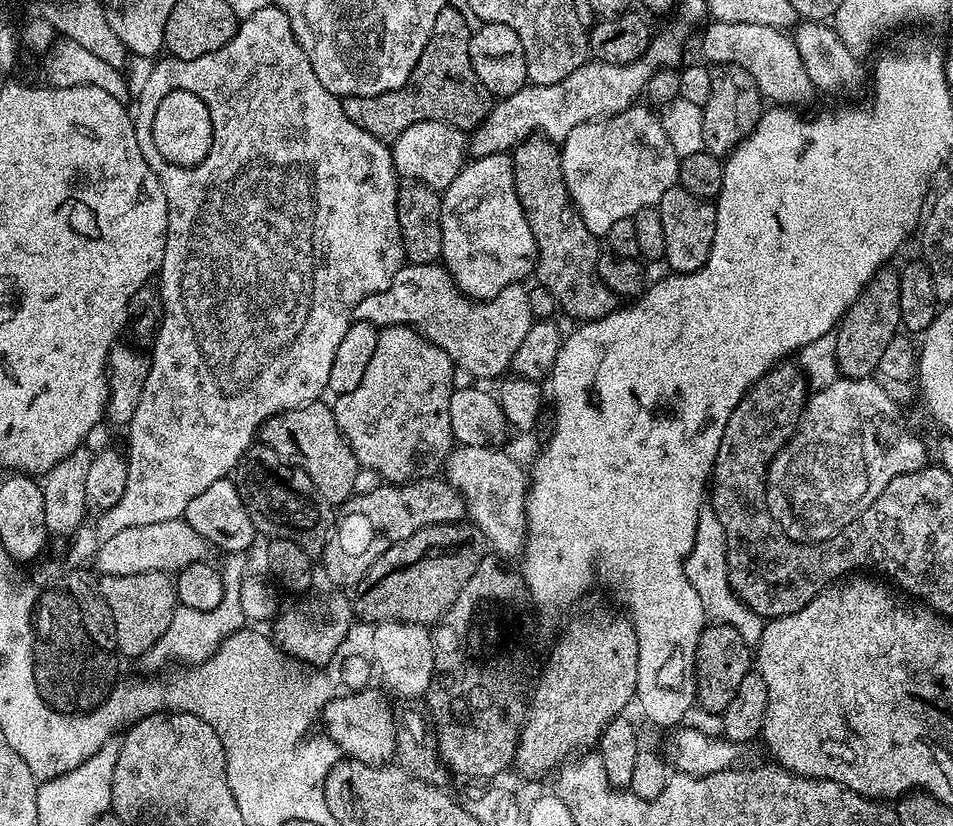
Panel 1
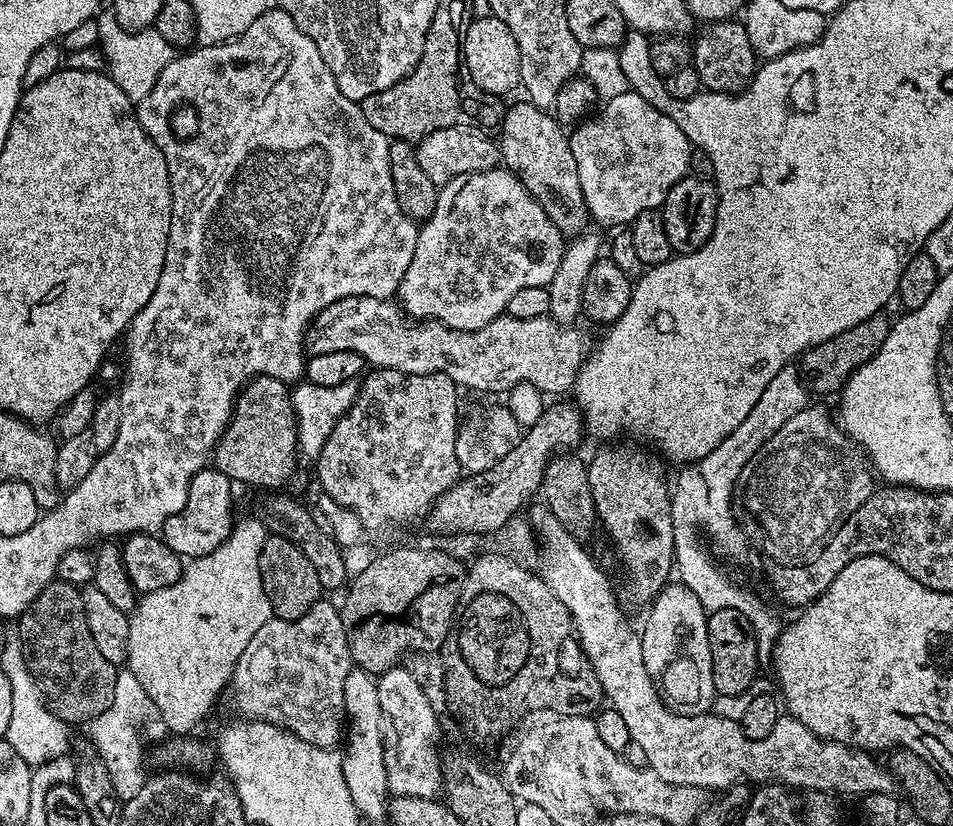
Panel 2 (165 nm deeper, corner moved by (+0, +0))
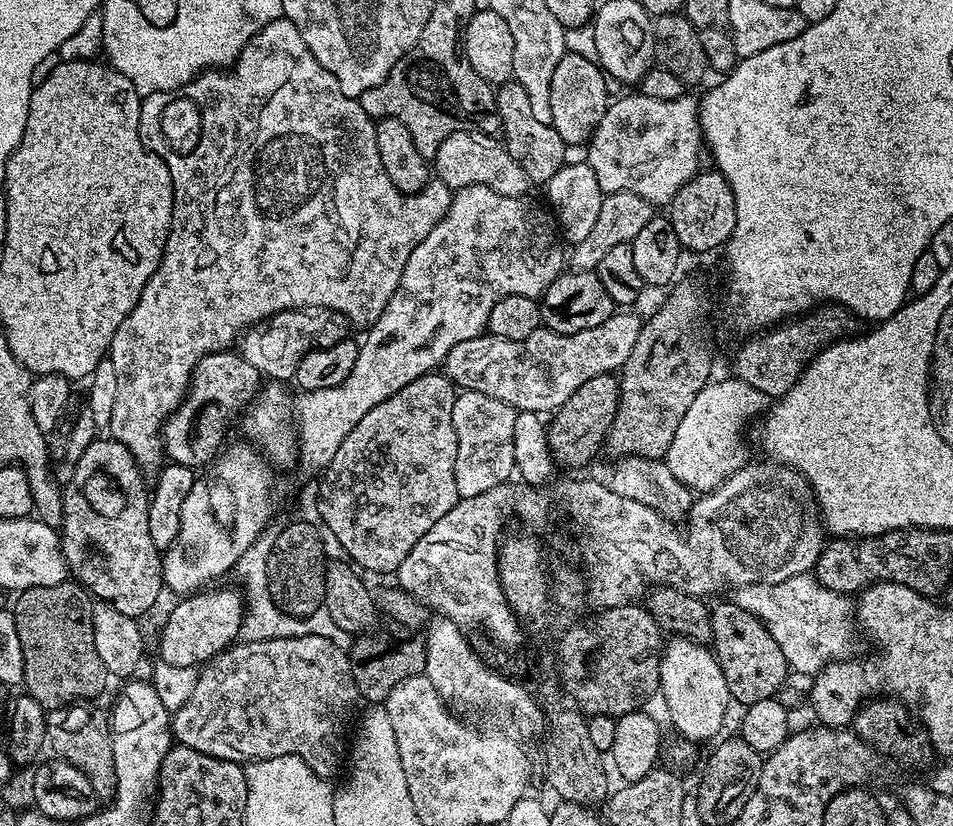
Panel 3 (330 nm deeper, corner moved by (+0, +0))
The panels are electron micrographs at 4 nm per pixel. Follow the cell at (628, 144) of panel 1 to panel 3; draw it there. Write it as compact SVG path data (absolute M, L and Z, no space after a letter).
M641 94L626 95L621 95L609 103L605 116L593 130L591 139L586 144L586 163L594 172L598 186L604 194L629 192L638 194L638 198L649 200L653 206L667 205L674 198L674 194L678 194L680 187L698 171L695 163L702 147L702 137L697 101L692 101L688 94L674 98L673 101L662 101L660 98Z

